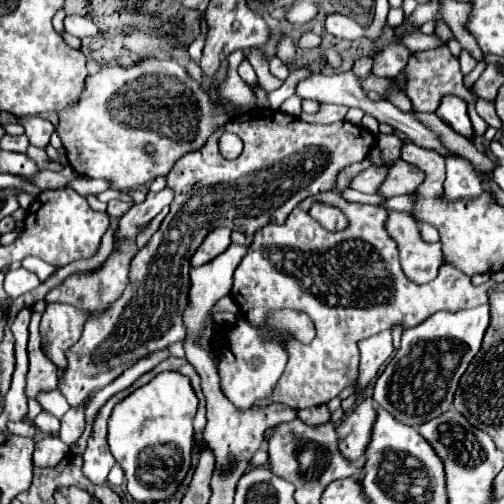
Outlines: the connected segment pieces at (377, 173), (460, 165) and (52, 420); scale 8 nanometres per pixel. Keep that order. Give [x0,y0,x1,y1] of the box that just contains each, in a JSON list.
[[352,167,388,193],[442,157,484,201],[34,411,60,433]]

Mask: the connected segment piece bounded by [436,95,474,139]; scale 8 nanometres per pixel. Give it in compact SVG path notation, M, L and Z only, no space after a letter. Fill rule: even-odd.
M444 97L436 115L446 123L450 125L456 133L460 133L462 137L466 139L472 139L474 137L474 127L470 123L470 117L468 117L468 111L466 111L466 101L458 99L458 97Z

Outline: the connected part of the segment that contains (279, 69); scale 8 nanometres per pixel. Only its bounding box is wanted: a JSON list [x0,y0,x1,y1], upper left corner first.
[270,57,290,81]

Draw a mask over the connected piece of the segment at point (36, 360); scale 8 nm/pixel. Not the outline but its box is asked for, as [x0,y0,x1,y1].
[25,313,58,399]

